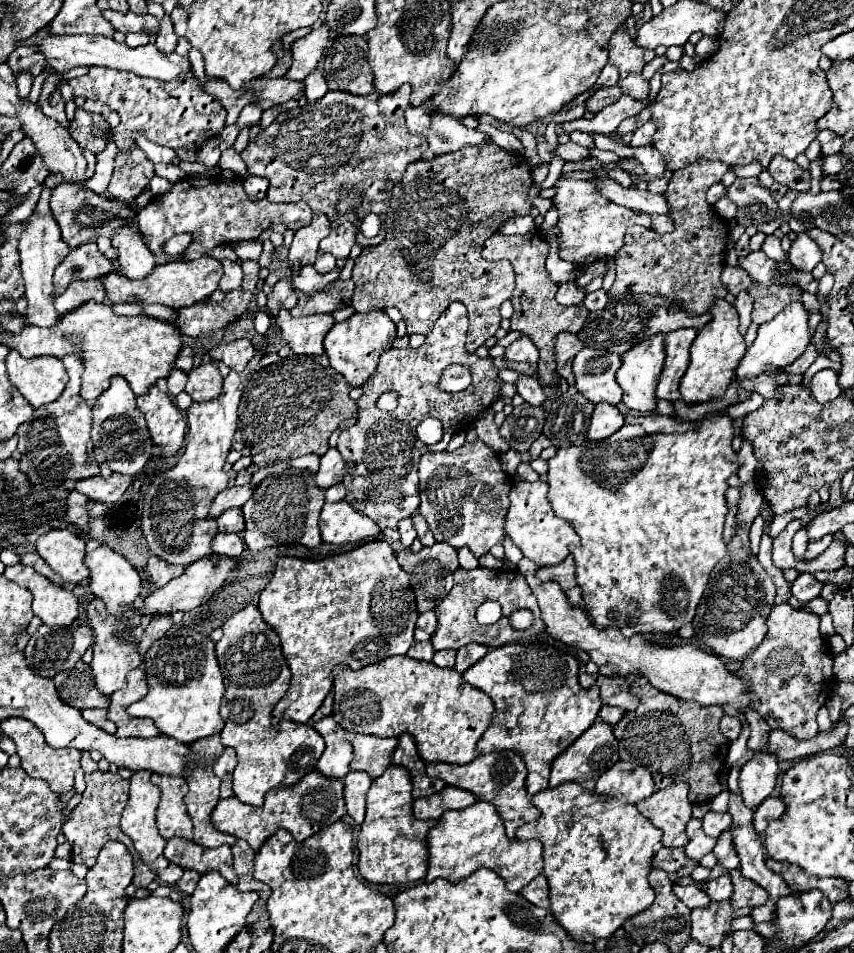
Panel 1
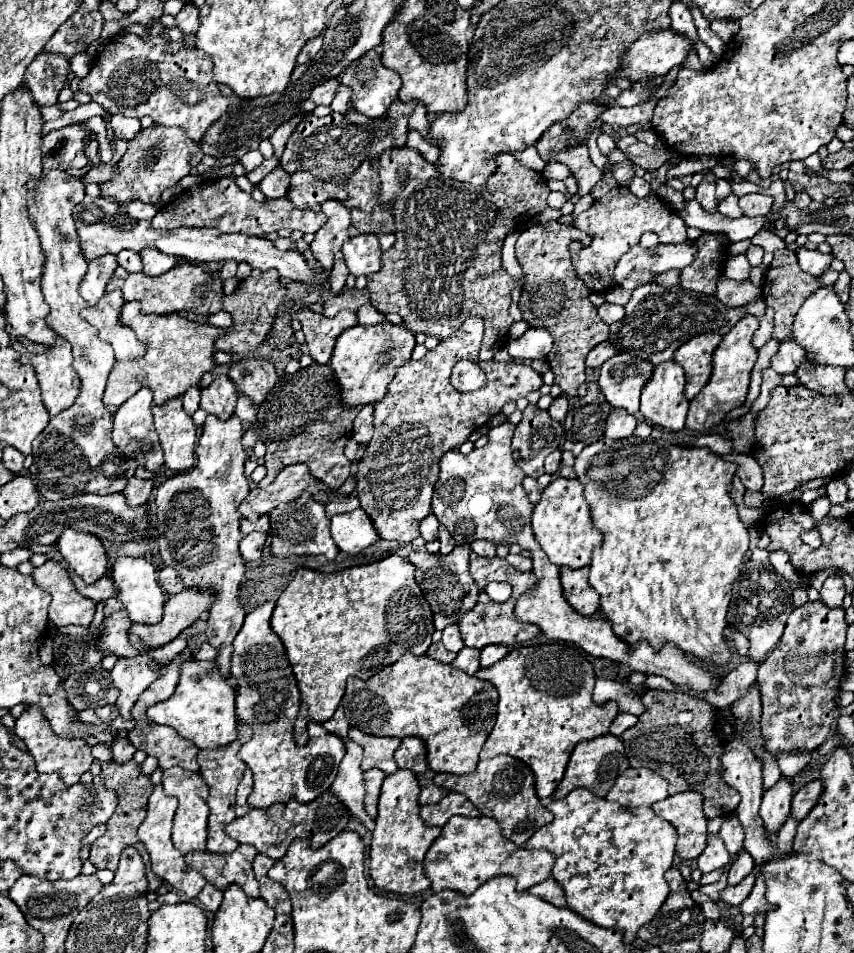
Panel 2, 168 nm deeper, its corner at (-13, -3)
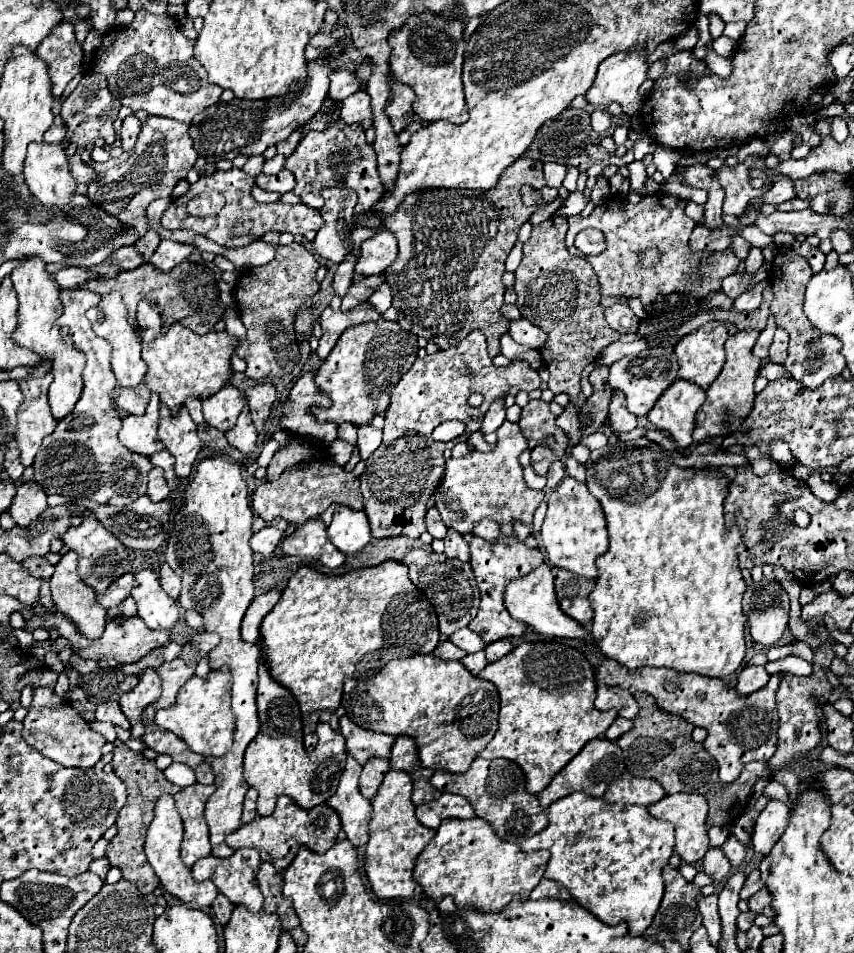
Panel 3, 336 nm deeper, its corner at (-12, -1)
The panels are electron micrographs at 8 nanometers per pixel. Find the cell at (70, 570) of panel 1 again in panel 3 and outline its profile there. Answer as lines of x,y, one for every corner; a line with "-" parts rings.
95,515
85,517
79,527
69,527
67,533
63,535
63,541
65,541
65,545
67,545
71,551
75,551
75,553
79,555
79,575
81,575
81,579
83,579
89,587
93,587
99,595
103,595
103,593
107,591
107,587
109,587
115,579
119,579
123,573
129,571
129,561
131,561
131,557
129,557
127,547
125,547
121,541
117,541
117,537
115,537
111,531
107,531
107,529
97,521

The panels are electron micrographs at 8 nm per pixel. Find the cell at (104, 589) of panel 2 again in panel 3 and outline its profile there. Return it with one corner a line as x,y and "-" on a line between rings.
125,573
123,577
119,577
113,585
111,585
111,589
107,589
107,595
103,597
103,595
97,595
97,599
109,609
109,607
117,607
119,603
123,603
125,601
125,597
131,593
131,589
135,587
135,579
133,579
133,575
131,573

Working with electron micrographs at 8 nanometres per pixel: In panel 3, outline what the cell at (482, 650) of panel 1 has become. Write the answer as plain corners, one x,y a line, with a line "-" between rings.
499,639
499,641
491,643
491,645
487,645
487,649
485,649
485,653
487,653
487,661
493,663
493,661
505,657
511,649
513,649
513,643
511,643
509,639

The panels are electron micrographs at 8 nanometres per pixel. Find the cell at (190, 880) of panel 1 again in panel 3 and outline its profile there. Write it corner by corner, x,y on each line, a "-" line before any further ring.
217,895
217,899
215,899
213,905
211,905
211,911
215,913
217,921
225,927
225,925
227,925
227,919
229,919
231,913
233,913
233,905
231,905
223,895

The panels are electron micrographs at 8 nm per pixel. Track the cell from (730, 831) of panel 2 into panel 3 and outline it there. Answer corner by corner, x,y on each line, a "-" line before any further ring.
729,835
729,839
723,843
721,849
723,849
725,857
729,859
729,863
731,863
733,867
739,867
739,865
745,861
745,857
747,857
745,845
741,845
733,835

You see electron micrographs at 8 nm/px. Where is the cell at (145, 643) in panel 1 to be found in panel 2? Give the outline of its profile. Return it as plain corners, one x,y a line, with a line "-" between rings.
180,633
172,643
166,643
164,647
154,647
148,651
148,655
158,663
158,665
166,665
170,663
176,655
180,655
180,651
184,651
186,647
186,635

